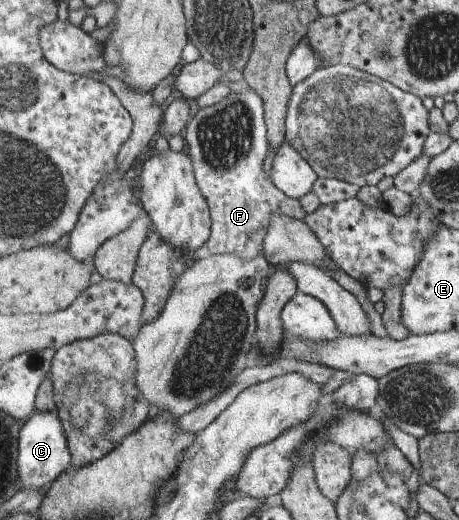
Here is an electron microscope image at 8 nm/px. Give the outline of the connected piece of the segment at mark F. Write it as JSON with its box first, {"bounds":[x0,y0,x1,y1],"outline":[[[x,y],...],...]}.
{"bounds":[185,91,308,261],"outline":[[[255,91],[232,93],[211,107],[202,107],[193,116],[185,134],[189,155],[195,164],[195,177],[203,189],[211,208],[213,225],[207,246],[212,254],[236,254],[246,261],[257,259],[264,252],[264,240],[270,230],[270,222],[276,212],[301,221],[308,213],[301,199],[295,199],[282,192],[273,179],[264,172],[264,160],[268,156],[268,124],[264,116],[264,102]]]}

